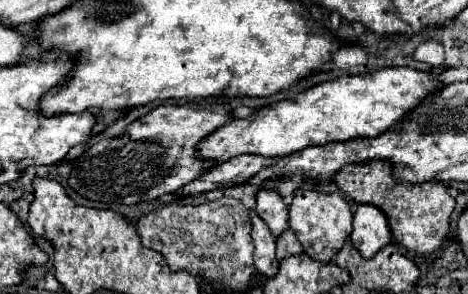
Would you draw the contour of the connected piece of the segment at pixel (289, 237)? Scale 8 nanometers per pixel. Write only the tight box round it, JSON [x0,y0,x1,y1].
[277,230,301,260]

